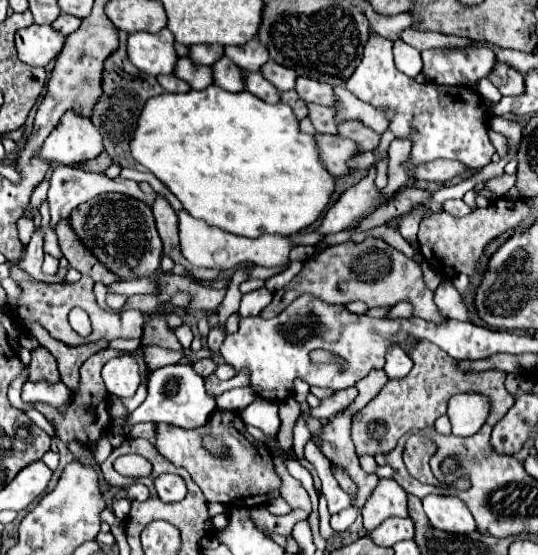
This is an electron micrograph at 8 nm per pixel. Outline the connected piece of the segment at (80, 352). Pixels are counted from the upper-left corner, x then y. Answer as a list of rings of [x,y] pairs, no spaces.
[[[30,323],[30,333],[40,341],[42,347],[46,347],[58,361],[58,371],[60,371],[60,377],[62,377],[62,383],[66,387],[72,389],[72,393],[78,391],[78,383],[80,383],[80,365],[90,357],[94,355],[96,351],[104,349],[108,343],[106,341],[98,341],[98,343],[86,343],[86,345],[80,345],[80,347],[68,347],[68,345],[62,345],[60,341],[52,339],[44,327],[38,327],[36,323]]]

